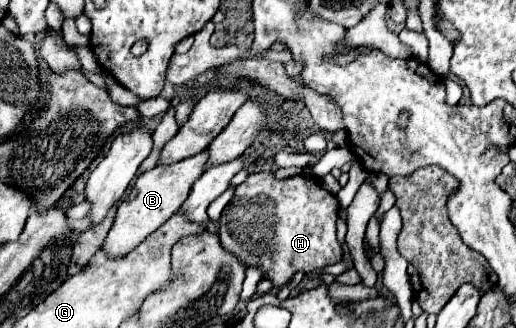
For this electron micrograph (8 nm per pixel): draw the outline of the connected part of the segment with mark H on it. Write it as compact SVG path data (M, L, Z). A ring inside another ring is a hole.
M270 172L250 174L246 182L236 188L234 198L224 208L218 220L218 236L222 248L230 254L238 256L242 264L260 266L264 278L272 282L274 288L286 286L296 272L304 272L308 276L312 270L322 270L330 264L336 264L342 258L342 248L336 238L336 220L338 220L340 204L332 192L328 192L318 176L292 176L292 178L274 178Z

